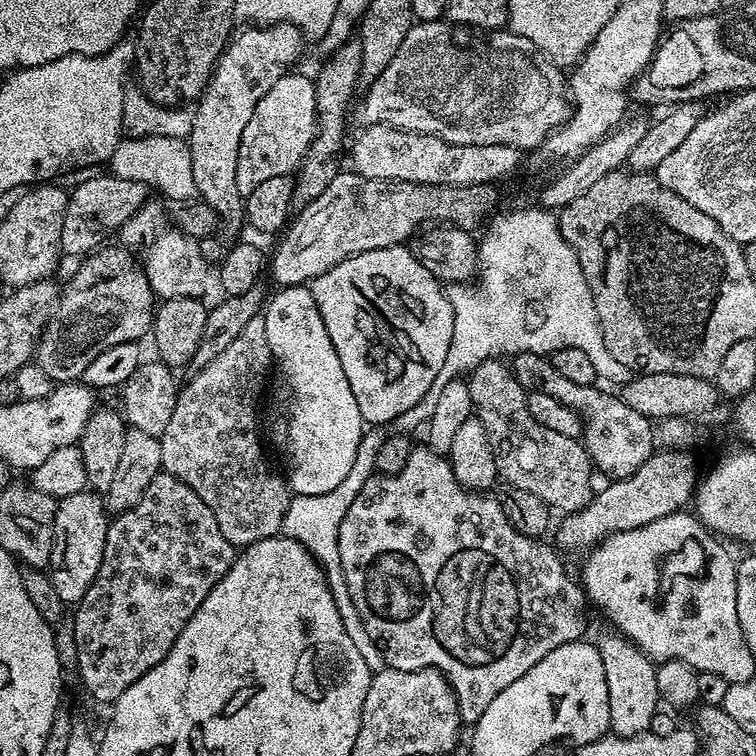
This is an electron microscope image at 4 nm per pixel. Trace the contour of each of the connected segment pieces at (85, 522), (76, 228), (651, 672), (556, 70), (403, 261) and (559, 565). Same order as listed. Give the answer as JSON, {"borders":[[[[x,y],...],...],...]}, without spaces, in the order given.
{"borders":[[[[85,490],[78,494],[70,494],[57,503],[50,575],[54,590],[58,590],[58,598],[62,598],[65,606],[79,604],[86,590],[90,590],[98,574],[98,566],[102,566],[109,523],[110,513],[104,507],[103,499],[95,491]]],[[[111,174],[104,176],[92,176],[89,180],[84,180],[76,189],[68,192],[68,205],[65,210],[65,218],[62,223],[62,234],[60,251],[65,257],[76,256],[75,258],[83,258],[97,247],[98,241],[96,236],[100,236],[103,232],[115,233],[127,222],[127,220],[138,211],[144,204],[149,203],[150,188],[138,181],[118,178]]],[[[608,630],[601,640],[595,641],[595,645],[602,658],[602,670],[606,670],[606,694],[610,694],[608,727],[611,735],[644,735],[662,704],[658,694],[656,664],[639,646],[615,630]]],[[[443,19],[413,23],[393,61],[366,88],[360,109],[355,109],[354,116],[361,120],[361,125],[389,124],[462,146],[539,148],[549,132],[565,124],[570,115],[570,93],[565,73],[560,73],[561,65],[552,63],[537,52],[534,42],[511,30],[489,31],[485,40],[468,40],[467,35],[467,31],[457,30]]],[[[395,244],[389,248],[382,250],[366,250],[362,254],[354,254],[350,258],[346,258],[342,262],[338,262],[338,266],[334,266],[330,270],[326,270],[326,274],[322,274],[317,280],[311,281],[312,293],[314,294],[314,302],[318,302],[318,314],[322,314],[322,322],[326,322],[326,334],[330,334],[330,342],[334,346],[334,350],[338,354],[338,362],[342,362],[342,370],[346,374],[346,382],[350,382],[350,391],[354,394],[354,402],[358,402],[358,410],[362,414],[365,425],[368,426],[384,426],[380,424],[391,425],[398,418],[398,414],[402,414],[406,410],[410,410],[418,402],[418,398],[422,398],[430,390],[430,382],[434,382],[434,378],[438,378],[438,370],[442,370],[442,362],[446,362],[446,354],[450,354],[450,342],[454,338],[454,310],[448,301],[447,291],[442,287],[441,281],[434,278],[434,274],[430,274],[430,270],[426,270],[426,266],[422,266],[422,262],[418,262],[418,258],[414,258],[411,247]]],[[[427,446],[413,447],[410,458],[398,474],[382,476],[373,474],[372,477],[358,490],[358,498],[350,502],[350,510],[346,510],[346,518],[342,518],[342,526],[338,528],[338,558],[342,566],[344,581],[348,587],[350,598],[362,617],[362,626],[366,626],[366,634],[380,649],[384,664],[394,670],[422,670],[423,668],[437,668],[442,672],[448,683],[451,684],[456,695],[456,705],[460,707],[460,718],[465,725],[475,725],[478,718],[510,686],[510,682],[518,682],[530,666],[542,662],[550,650],[563,644],[572,644],[581,639],[585,634],[584,627],[588,624],[589,601],[586,599],[584,589],[568,577],[564,564],[559,560],[557,549],[551,543],[540,544],[539,539],[516,532],[506,518],[499,499],[495,495],[485,494],[480,490],[469,490],[461,486],[454,478],[452,461],[447,455],[434,451]]]]}

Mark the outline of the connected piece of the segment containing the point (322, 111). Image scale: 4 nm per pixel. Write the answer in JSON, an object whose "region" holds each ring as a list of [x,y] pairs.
{"region":[[[359,39],[346,41],[338,50],[334,50],[323,61],[320,73],[315,73],[316,86],[316,137],[310,142],[306,154],[300,160],[300,166],[294,173],[293,209],[305,208],[342,170],[340,164],[340,147],[344,144],[344,118],[349,116],[348,102],[358,91],[359,70],[362,67],[362,46]]]}

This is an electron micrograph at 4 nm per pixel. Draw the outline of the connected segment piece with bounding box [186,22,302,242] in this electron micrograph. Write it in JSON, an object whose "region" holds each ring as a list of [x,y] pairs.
{"region":[[[265,24],[263,26],[240,26],[229,36],[224,51],[216,60],[216,67],[212,70],[212,78],[199,100],[195,101],[188,126],[186,139],[191,157],[191,169],[194,170],[194,186],[199,199],[214,210],[220,220],[219,231],[223,239],[228,242],[235,241],[240,232],[240,227],[245,227],[244,197],[238,190],[238,146],[242,146],[242,130],[246,130],[246,122],[254,115],[254,106],[262,102],[266,90],[278,82],[278,78],[289,75],[293,71],[292,63],[300,56],[300,40],[302,33],[293,24]]]}

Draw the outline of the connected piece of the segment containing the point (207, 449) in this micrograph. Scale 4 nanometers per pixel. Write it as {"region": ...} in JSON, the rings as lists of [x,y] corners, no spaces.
{"region":[[[258,315],[250,318],[242,334],[238,334],[238,338],[234,338],[234,342],[230,342],[230,346],[226,346],[226,350],[222,350],[222,354],[218,354],[218,358],[214,358],[206,370],[202,370],[202,374],[179,389],[174,414],[166,430],[158,437],[162,446],[161,469],[186,482],[186,486],[190,486],[194,494],[198,494],[198,498],[202,498],[202,502],[214,510],[214,518],[218,518],[218,527],[222,529],[226,542],[240,550],[259,540],[281,535],[288,503],[293,497],[283,475],[279,471],[272,472],[264,457],[260,436],[256,433],[256,403],[260,400],[268,367],[271,369],[273,364],[270,342],[266,342],[264,317]]]}

